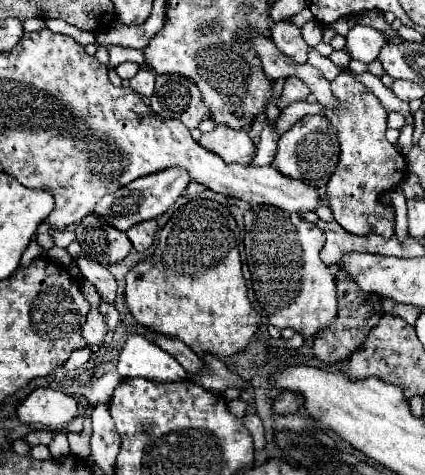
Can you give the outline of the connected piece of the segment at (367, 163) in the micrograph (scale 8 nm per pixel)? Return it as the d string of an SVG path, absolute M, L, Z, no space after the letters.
M340 72L336 76L336 80L332 82L332 92L340 100L340 106L338 106L338 110L324 110L324 114L330 118L330 122L338 130L338 140L340 140L340 148L342 148L338 166L336 166L330 182L326 184L334 220L350 234L364 236L364 234L374 232L374 234L382 234L384 238L390 238L394 234L394 214L390 210L386 210L386 206L380 202L380 194L398 186L408 176L408 166L406 166L406 158L384 136L388 112L380 104L380 100L366 86L362 86L350 72Z

